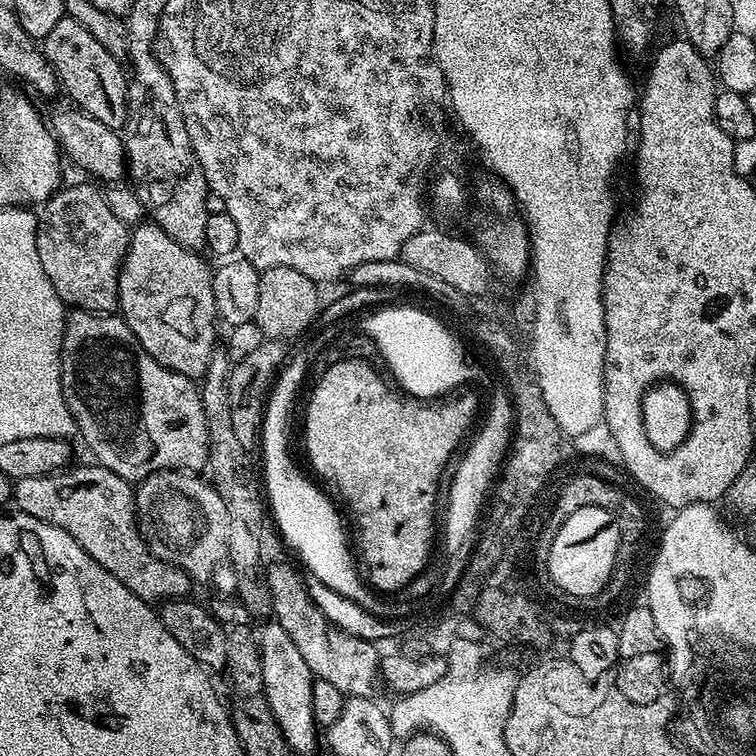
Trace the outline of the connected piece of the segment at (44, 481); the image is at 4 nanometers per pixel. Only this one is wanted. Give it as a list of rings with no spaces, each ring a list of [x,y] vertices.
[[[89,462],[81,468],[72,466],[67,470],[17,480],[12,485],[12,500],[15,511],[66,530],[66,534],[70,534],[70,538],[74,538],[74,542],[78,542],[78,546],[82,546],[82,550],[86,550],[86,554],[90,554],[90,558],[94,558],[102,570],[114,574],[114,578],[118,578],[118,582],[122,582],[122,586],[126,586],[126,590],[133,592],[141,602],[179,600],[189,595],[190,581],[184,571],[157,558],[141,536],[140,526],[136,522],[133,485],[108,468],[103,468],[101,464]]]

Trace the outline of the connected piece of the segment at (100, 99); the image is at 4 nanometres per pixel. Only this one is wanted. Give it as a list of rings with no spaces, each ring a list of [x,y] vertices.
[[[63,18],[42,39],[42,47],[50,66],[54,66],[56,79],[63,95],[69,96],[75,107],[81,108],[90,118],[98,118],[102,126],[123,129],[128,117],[128,76],[121,61],[102,47],[102,42],[82,26],[82,22]]]

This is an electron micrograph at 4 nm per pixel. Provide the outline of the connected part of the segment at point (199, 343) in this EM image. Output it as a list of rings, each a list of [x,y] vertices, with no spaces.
[[[141,222],[131,229],[128,251],[124,253],[118,278],[119,315],[124,317],[124,321],[130,326],[146,354],[150,354],[150,358],[154,358],[162,366],[189,378],[203,377],[210,362],[210,354],[218,344],[218,317],[212,285],[214,268],[202,257],[200,252],[192,252],[186,246],[178,246],[178,242],[174,242],[174,238],[170,238],[170,234],[166,234],[166,230],[162,230],[158,225]]]

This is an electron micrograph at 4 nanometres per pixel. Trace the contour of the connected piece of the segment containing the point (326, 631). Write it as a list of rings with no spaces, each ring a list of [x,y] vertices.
[[[322,614],[322,620],[314,624],[308,624],[306,632],[302,634],[302,656],[308,658],[310,666],[314,666],[313,677],[317,680],[330,682],[336,689],[342,690],[345,698],[349,696],[370,696],[375,697],[376,680],[381,679],[380,661],[382,652],[379,652],[377,645],[370,640],[363,640],[348,634],[346,630],[340,629],[327,620]]]

